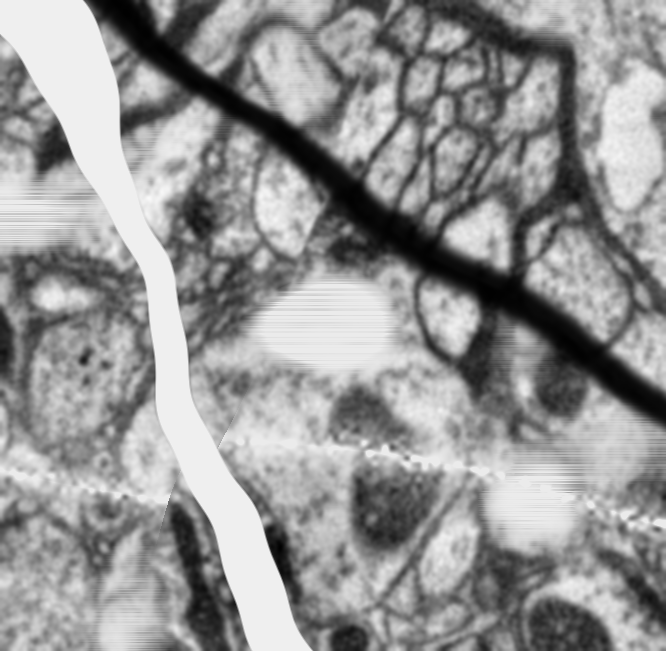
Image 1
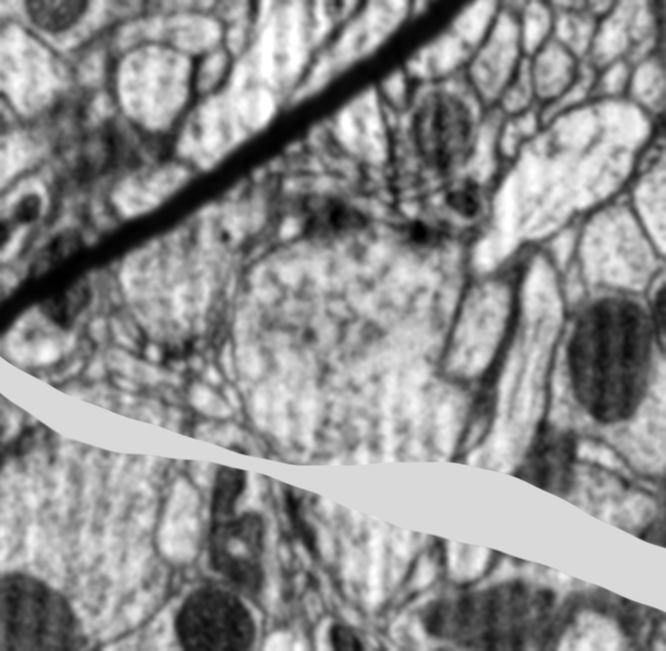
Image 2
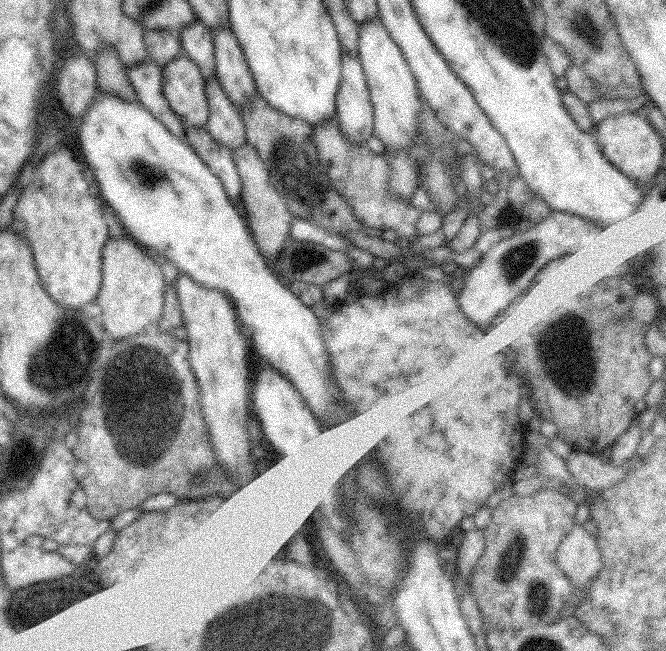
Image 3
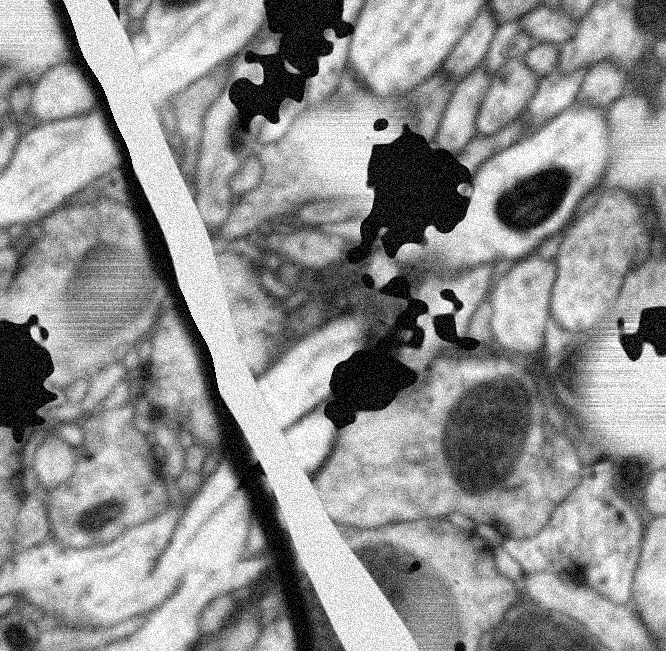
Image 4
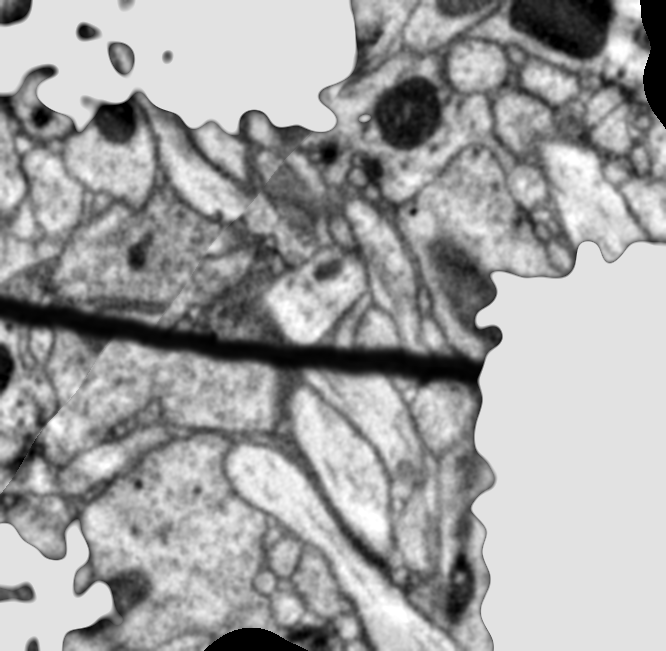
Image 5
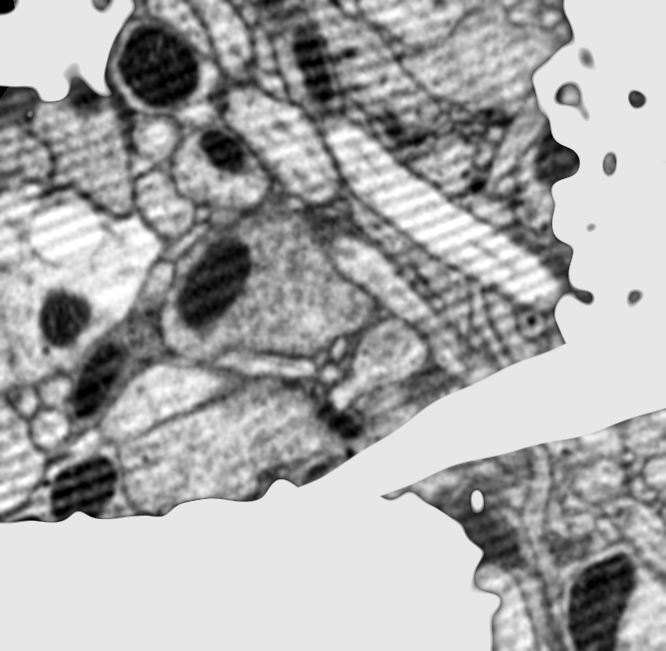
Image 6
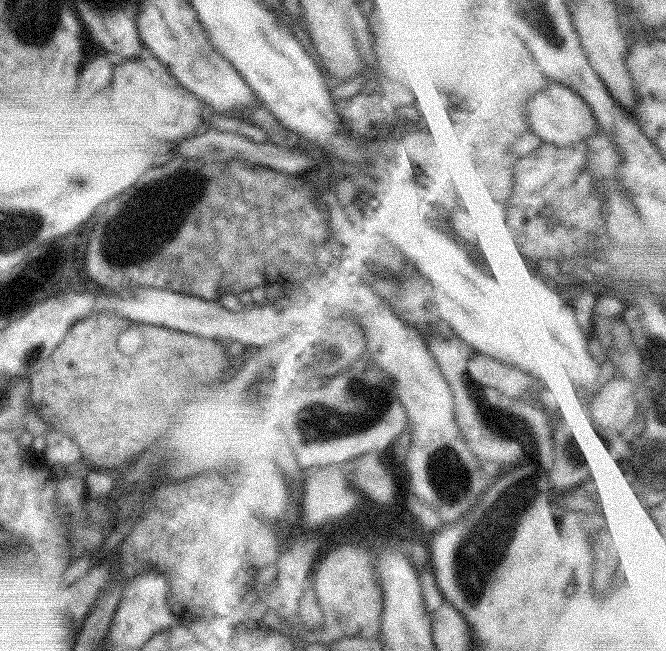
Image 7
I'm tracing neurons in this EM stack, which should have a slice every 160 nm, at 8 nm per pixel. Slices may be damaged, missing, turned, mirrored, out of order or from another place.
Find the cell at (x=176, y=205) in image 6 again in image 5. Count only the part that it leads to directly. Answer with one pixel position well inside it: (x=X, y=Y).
(x=55, y=199)

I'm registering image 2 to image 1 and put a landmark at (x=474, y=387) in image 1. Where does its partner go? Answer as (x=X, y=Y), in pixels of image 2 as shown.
(x=511, y=373)

